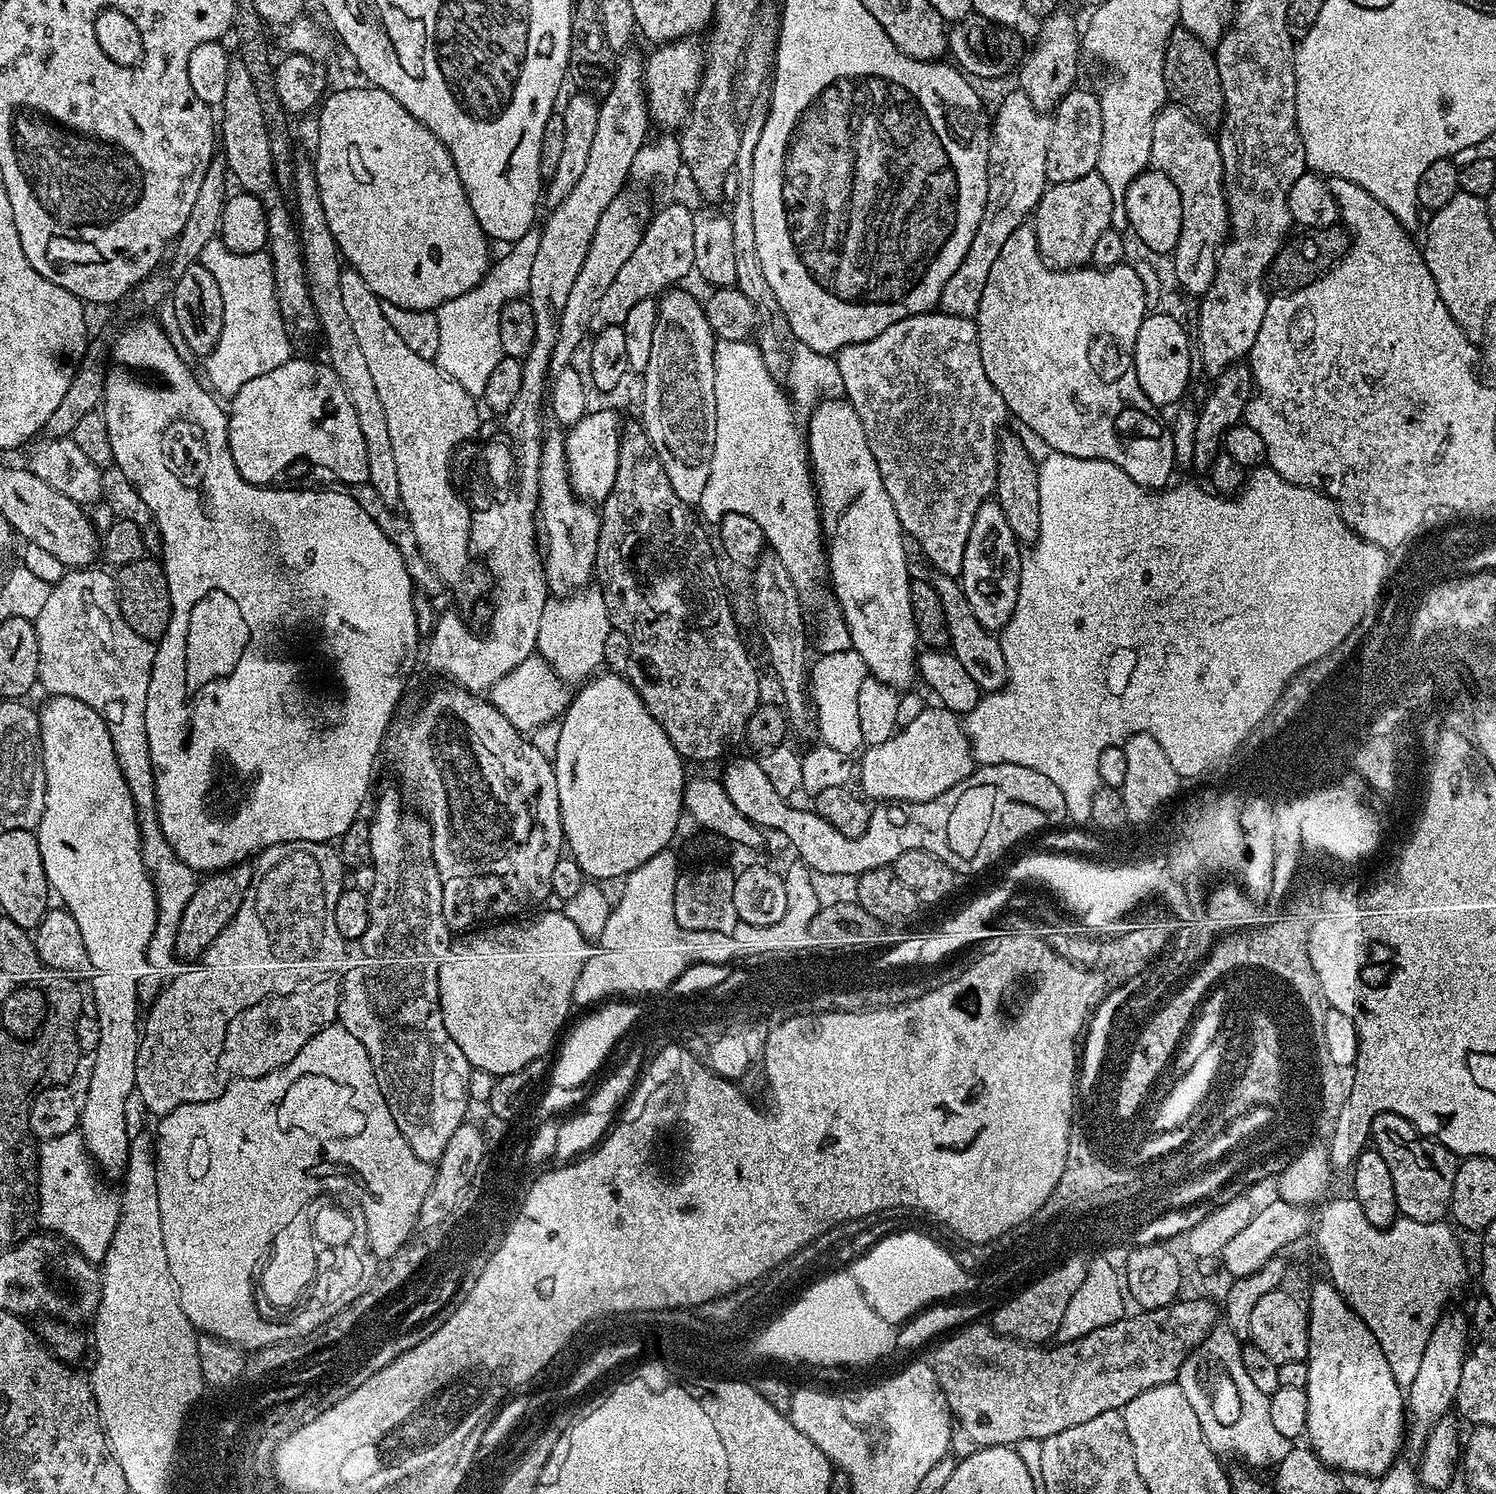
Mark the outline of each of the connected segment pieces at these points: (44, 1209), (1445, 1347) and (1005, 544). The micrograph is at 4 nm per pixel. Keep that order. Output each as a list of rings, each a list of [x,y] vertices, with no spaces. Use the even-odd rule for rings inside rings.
[[[79,1131],[61,1134],[59,1138],[50,1138],[39,1145],[36,1166],[39,1227],[59,1236],[61,1240],[68,1241],[90,1263],[99,1265],[106,1258],[110,1238],[114,1234],[116,1223],[120,1220],[120,1201],[115,1191],[113,1193],[104,1192],[99,1178],[96,1177],[96,1172],[98,1173],[97,1165],[88,1155],[88,1147],[84,1145]]]
[[[1445,1311],[1434,1326],[1430,1342],[1426,1342],[1418,1374],[1414,1377],[1414,1382],[1406,1388],[1406,1435],[1403,1447],[1412,1456],[1418,1455],[1422,1450],[1425,1451],[1432,1428],[1448,1416],[1448,1411],[1450,1413],[1453,1411],[1456,1403],[1464,1358],[1470,1351],[1470,1343],[1468,1344],[1470,1320],[1465,1313],[1463,1316],[1460,1312],[1452,1311]]]
[[[995,499],[985,500],[982,506],[978,506],[978,514],[974,514],[974,526],[970,526],[970,538],[966,542],[966,554],[962,554],[962,570],[958,579],[964,587],[966,602],[970,602],[970,610],[974,610],[974,618],[987,632],[999,633],[1012,621],[1014,606],[1020,602],[1021,563],[1022,545],[1010,530],[1006,514],[1002,514]]]

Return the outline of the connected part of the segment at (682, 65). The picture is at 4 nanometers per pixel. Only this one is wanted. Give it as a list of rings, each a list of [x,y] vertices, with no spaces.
[[[696,38],[673,40],[671,44],[653,47],[644,60],[644,94],[648,97],[648,115],[651,123],[660,130],[683,129],[684,121],[692,108],[692,96],[698,90],[704,73],[705,49]]]

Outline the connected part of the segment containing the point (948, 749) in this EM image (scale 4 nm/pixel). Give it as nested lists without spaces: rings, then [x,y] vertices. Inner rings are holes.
[[[928,706],[922,714],[918,714],[918,718],[914,718],[914,722],[910,722],[910,726],[899,729],[896,735],[891,736],[886,742],[863,749],[858,760],[858,780],[860,776],[861,788],[859,791],[872,802],[907,802],[909,804],[926,802],[930,798],[938,798],[938,794],[962,782],[973,770],[972,745],[968,743],[968,733],[964,730],[961,717],[948,712],[941,706],[934,706],[934,708]]]

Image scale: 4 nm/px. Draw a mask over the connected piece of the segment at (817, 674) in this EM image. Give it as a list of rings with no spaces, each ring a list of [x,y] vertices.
[[[851,646],[825,652],[825,656],[813,659],[810,664],[810,704],[814,709],[814,728],[816,724],[821,745],[855,757],[865,747],[862,730],[858,726],[858,690],[869,676],[868,667],[862,662],[862,654],[855,652]]]

